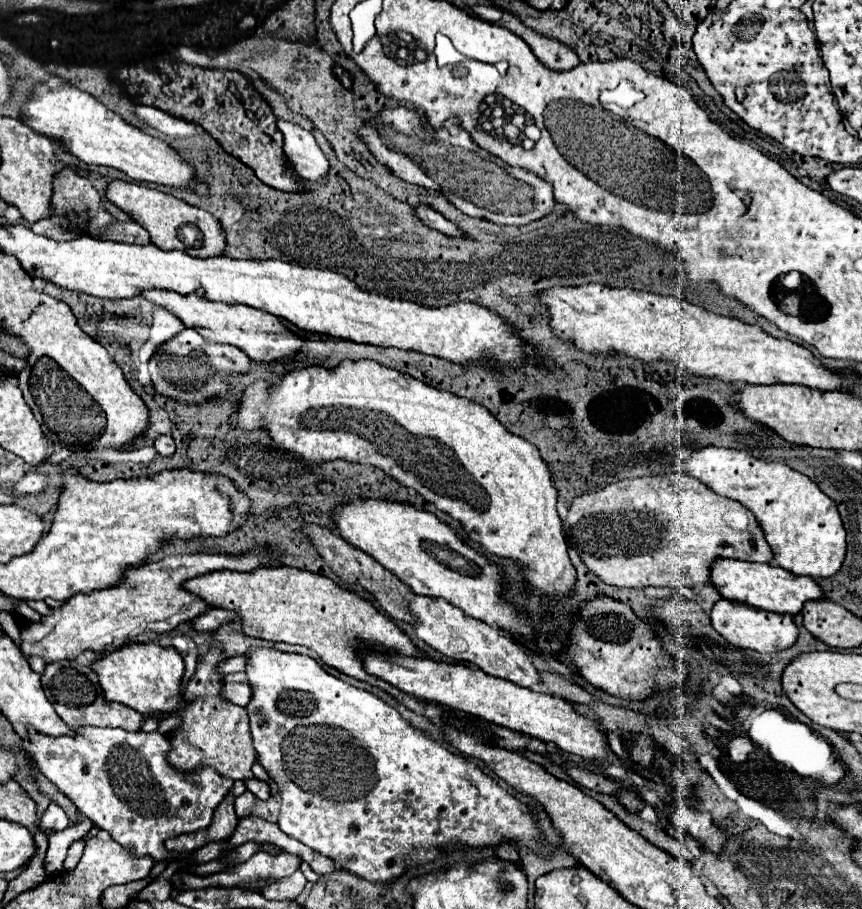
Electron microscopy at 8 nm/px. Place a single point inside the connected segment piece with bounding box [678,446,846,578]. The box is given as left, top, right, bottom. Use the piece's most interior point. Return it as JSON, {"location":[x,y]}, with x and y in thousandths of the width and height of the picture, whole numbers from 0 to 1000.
{"location":[930,578]}

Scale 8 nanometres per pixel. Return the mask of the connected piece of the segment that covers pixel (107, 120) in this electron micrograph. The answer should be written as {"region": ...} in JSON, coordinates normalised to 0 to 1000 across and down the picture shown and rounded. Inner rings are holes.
{"region":[[[44,92],[37,110],[28,117],[26,130],[39,145],[72,152],[74,163],[100,180],[135,185],[158,200],[176,200],[197,207],[218,207],[234,218],[241,216],[241,205],[225,196],[227,187],[216,176],[211,176],[200,161],[148,136],[142,128],[125,121],[116,110],[81,92],[72,92],[65,97]]]}

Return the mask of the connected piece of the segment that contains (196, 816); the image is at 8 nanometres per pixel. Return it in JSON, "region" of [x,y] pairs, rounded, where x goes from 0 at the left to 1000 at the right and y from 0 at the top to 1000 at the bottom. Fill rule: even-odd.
{"region":[[[93,801],[90,810],[51,810],[46,805],[35,805],[32,827],[39,834],[44,847],[63,860],[72,873],[77,873],[90,893],[107,902],[107,906],[116,913],[125,913],[130,924],[135,924],[142,933],[151,935],[155,942],[174,942],[179,948],[213,948],[211,955],[220,957],[225,953],[225,939],[202,939],[190,933],[195,922],[204,922],[209,917],[230,915],[241,911],[248,898],[248,891],[269,869],[269,858],[253,854],[248,845],[232,845],[227,849],[209,849],[195,840],[193,832],[200,825],[195,810],[186,805],[146,805],[142,801]]]}

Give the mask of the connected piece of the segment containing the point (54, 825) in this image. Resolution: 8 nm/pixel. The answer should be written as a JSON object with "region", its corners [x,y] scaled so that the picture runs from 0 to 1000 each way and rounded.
{"region":[[[58,882],[58,887],[53,889],[51,898],[49,898],[49,904],[46,904],[46,913],[51,917],[60,917],[60,915],[70,915],[79,909],[79,898],[74,895],[74,891],[65,884],[65,882]]]}

